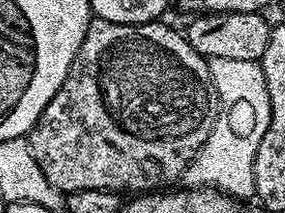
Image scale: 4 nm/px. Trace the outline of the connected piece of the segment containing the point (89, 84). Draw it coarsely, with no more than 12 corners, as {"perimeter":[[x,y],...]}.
{"perimeter":[[90,20],[29,150],[63,195],[161,191],[219,102],[184,32]]}

